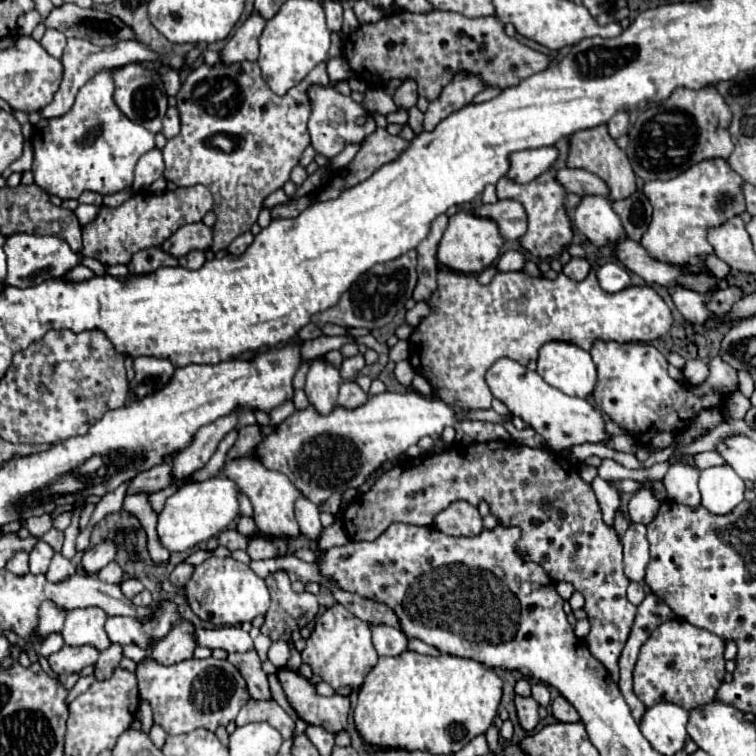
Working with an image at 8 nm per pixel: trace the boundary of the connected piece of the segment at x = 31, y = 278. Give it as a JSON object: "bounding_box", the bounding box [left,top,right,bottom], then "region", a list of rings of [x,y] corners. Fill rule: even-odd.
{"bounding_box":[3,233,81,287],"region":[[[13,233],[5,239],[3,251],[7,255],[7,275],[3,279],[5,287],[31,287],[39,285],[53,277],[65,277],[71,269],[81,263],[81,257],[71,251],[63,239],[53,235],[29,235],[29,233]]]}

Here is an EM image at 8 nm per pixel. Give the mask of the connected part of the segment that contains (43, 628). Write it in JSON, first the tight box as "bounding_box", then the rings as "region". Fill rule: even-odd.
{"bounding_box":[37,603,67,641],"region":[[[43,603],[43,607],[39,609],[39,625],[37,625],[39,639],[43,641],[49,633],[61,631],[65,615],[67,615],[67,609],[59,609],[53,603]]]}

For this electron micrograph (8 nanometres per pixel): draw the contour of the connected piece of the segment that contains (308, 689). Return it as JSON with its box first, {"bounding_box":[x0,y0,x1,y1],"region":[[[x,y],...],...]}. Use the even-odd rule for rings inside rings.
{"bounding_box":[277,667,349,733],"region":[[[285,667],[277,671],[277,677],[283,685],[283,691],[291,707],[305,723],[325,727],[331,733],[339,733],[347,729],[349,697],[343,697],[343,695],[323,697],[315,691],[315,685],[309,679]]]}

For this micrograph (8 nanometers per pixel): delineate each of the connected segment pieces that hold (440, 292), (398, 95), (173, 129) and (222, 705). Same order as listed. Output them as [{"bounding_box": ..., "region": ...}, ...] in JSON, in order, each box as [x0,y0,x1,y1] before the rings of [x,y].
[{"bounding_box":[409,269,673,409],"region":[[[439,269],[437,291],[425,301],[431,313],[413,329],[409,337],[409,363],[411,367],[429,379],[439,395],[447,395],[449,403],[463,403],[469,409],[491,409],[489,387],[485,383],[485,371],[499,357],[509,357],[521,365],[537,359],[539,349],[551,341],[575,343],[589,351],[595,341],[615,343],[649,343],[665,335],[673,323],[667,303],[651,287],[627,287],[617,293],[607,293],[599,287],[595,271],[583,281],[569,279],[559,273],[557,279],[531,277],[525,271],[497,273],[489,285],[481,285],[471,273],[457,273],[451,269]]]},{"bounding_box":[393,79,417,109],"region":[[[405,79],[405,81],[401,83],[401,87],[395,91],[393,101],[395,101],[399,107],[411,109],[411,107],[417,103],[417,83],[415,83],[413,79]]]},{"bounding_box":[161,107,179,139],"region":[[[175,107],[167,109],[167,115],[163,119],[163,131],[161,131],[167,139],[175,137],[179,133],[179,111]]]},{"bounding_box":[135,659,249,735],"region":[[[143,659],[135,675],[139,681],[139,697],[153,707],[153,721],[171,735],[187,733],[197,727],[215,731],[219,725],[233,721],[249,699],[245,679],[227,659],[189,659],[171,667]]]}]

